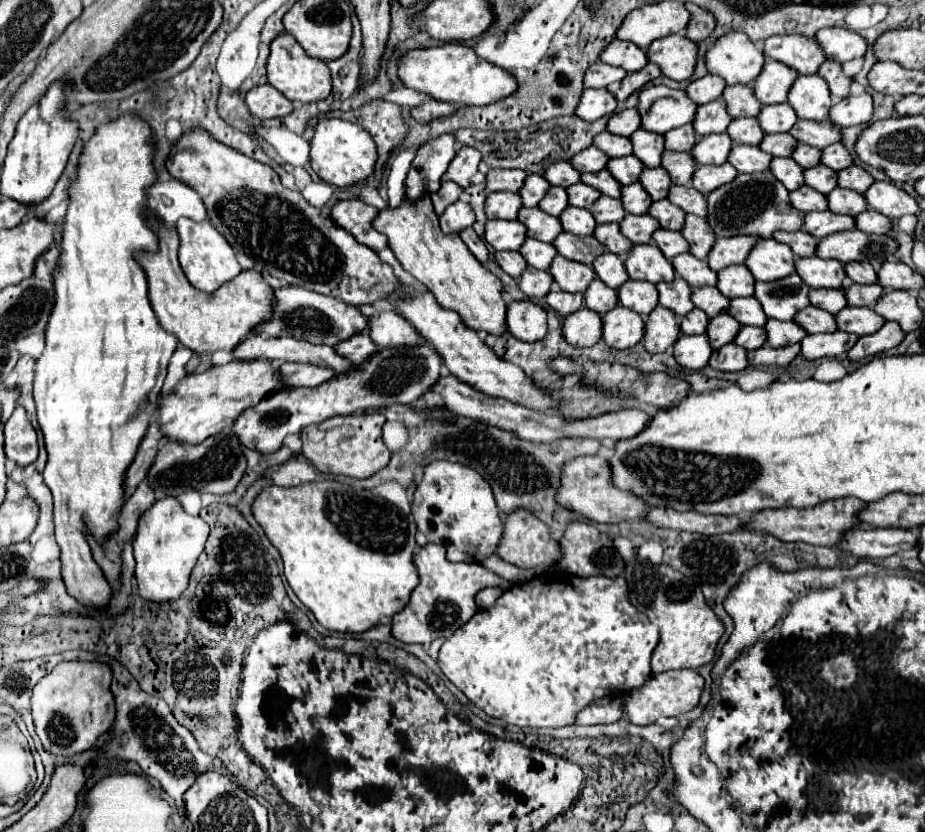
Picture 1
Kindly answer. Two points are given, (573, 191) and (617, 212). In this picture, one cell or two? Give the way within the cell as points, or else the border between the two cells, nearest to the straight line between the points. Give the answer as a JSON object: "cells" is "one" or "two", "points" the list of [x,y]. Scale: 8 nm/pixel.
{"cells":"two","points":[[589,209],[592,207],[592,204],[594,204],[594,202],[596,202],[596,200],[600,198],[601,195]]}

